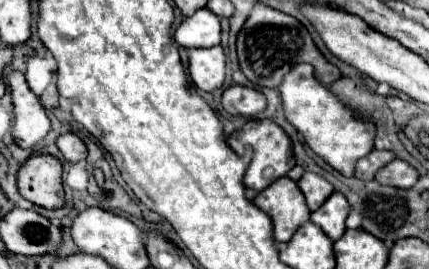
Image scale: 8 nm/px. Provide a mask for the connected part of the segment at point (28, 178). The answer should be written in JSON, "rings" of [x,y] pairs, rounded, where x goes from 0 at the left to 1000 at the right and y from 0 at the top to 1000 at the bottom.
{"rings":[[[72,576],[40,643],[44,717],[105,777],[142,777],[152,755],[142,688],[142,599],[124,576]]]}

